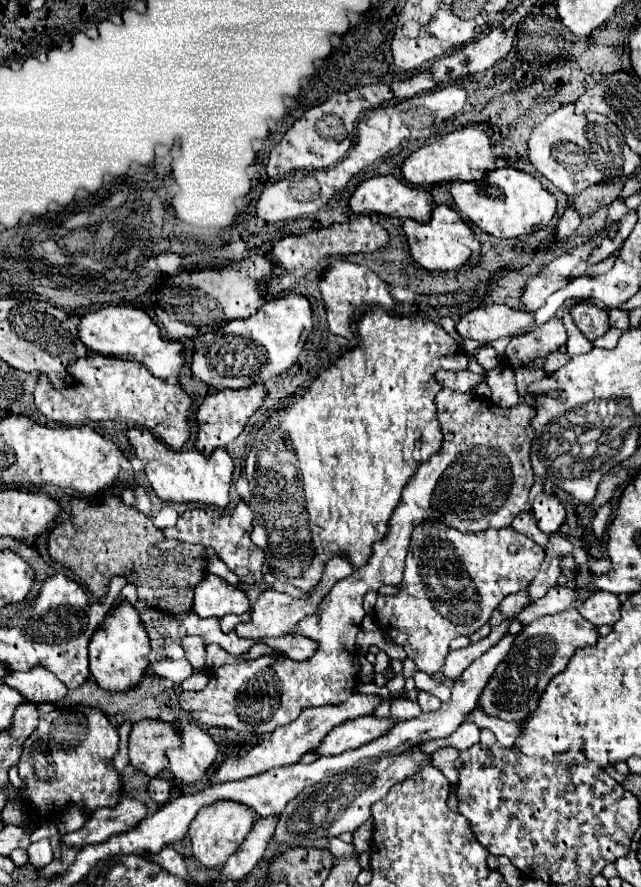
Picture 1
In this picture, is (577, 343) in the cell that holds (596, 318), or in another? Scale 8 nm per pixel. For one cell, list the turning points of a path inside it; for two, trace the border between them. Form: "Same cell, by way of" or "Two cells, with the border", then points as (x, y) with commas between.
Two cells, with the border (572, 309), (572, 319), (574, 319), (576, 327), (582, 331), (582, 335), (588, 341), (592, 342)

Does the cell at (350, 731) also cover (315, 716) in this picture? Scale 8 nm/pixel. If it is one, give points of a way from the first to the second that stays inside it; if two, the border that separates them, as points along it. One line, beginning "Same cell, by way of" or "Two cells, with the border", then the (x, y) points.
Two cells, with the border (313, 750), (320, 745), (324, 737), (328, 736), (328, 733), (332, 732), (332, 729), (335, 729), (338, 725), (343, 725), (344, 721), (372, 714)

